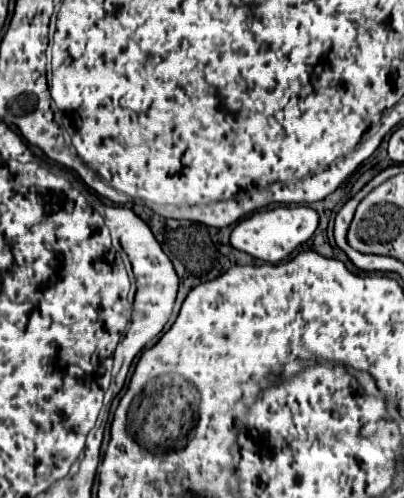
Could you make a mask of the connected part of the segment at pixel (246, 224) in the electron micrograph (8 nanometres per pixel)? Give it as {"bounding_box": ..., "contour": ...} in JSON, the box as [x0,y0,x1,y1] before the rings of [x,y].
{"bounding_box":[230,205,318,263],"contour":[[[294,205],[294,207],[266,209],[242,219],[230,233],[230,245],[256,259],[278,263],[286,259],[292,251],[296,251],[302,243],[306,243],[314,235],[316,227],[318,227],[318,213],[312,207]]]}

